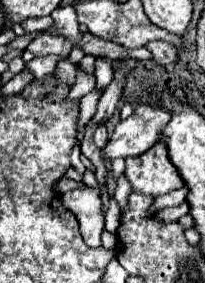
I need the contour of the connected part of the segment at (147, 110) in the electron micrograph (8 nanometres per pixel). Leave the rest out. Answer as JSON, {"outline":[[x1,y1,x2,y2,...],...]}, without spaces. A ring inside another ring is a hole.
{"outline":[[140,103,128,119,116,125,108,145,102,149,102,155,106,159,126,159,144,153,160,139,162,129,170,121,170,117,172,115,164,107]]}

